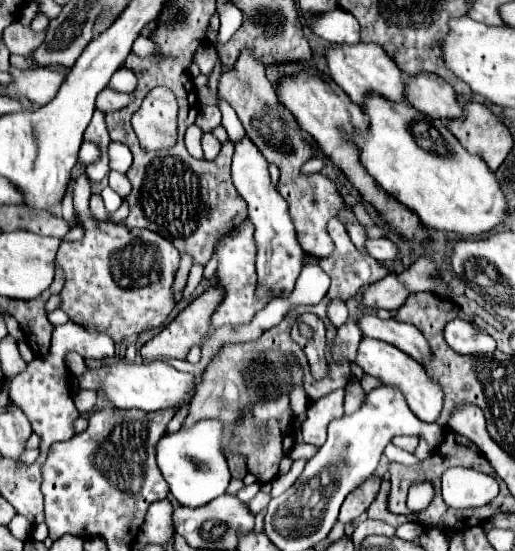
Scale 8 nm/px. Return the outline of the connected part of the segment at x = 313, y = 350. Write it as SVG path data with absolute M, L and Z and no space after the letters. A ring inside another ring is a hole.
M304 313L297 319L298 322L294 323L291 327L290 335L296 343L303 346L303 351L308 356L308 362L310 362L310 368L312 368L312 375L316 379L322 379L328 374L328 364L325 357L326 349L326 328L324 322L318 318L315 314ZM298 324L308 324L314 332L312 338L304 338L300 334Z

